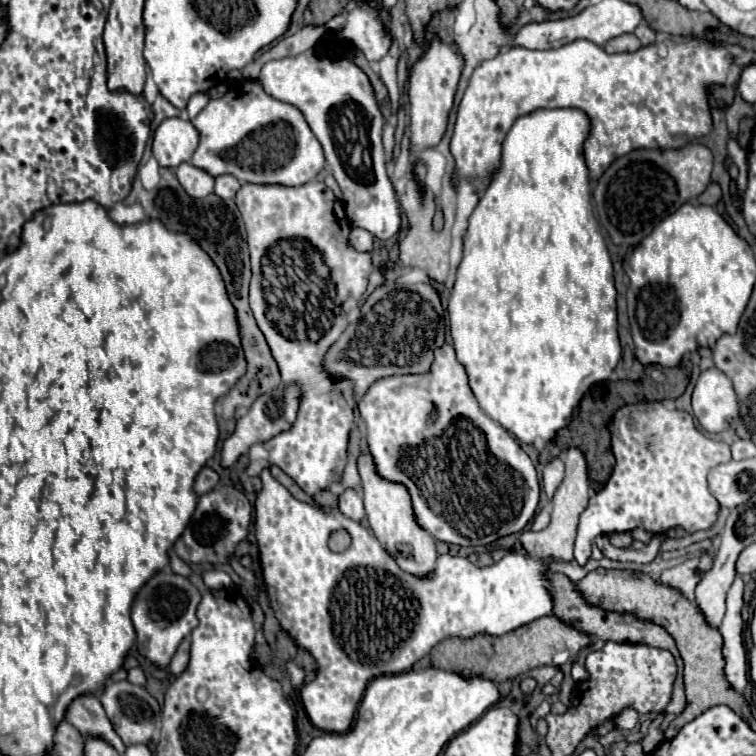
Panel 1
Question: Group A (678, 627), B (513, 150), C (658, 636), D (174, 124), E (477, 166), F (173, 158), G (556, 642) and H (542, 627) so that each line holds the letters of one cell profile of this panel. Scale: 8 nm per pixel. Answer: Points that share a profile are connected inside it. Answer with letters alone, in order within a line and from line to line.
A
B
C
D F
E
G H

